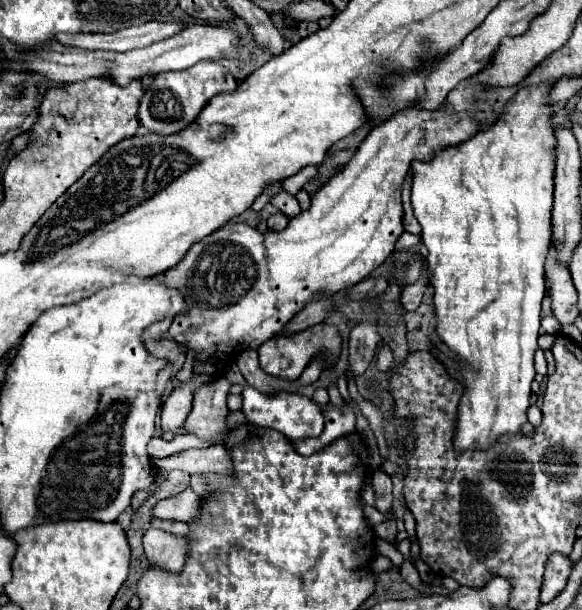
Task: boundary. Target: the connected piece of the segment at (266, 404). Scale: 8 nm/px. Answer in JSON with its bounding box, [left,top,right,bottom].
[226,362,324,441]

